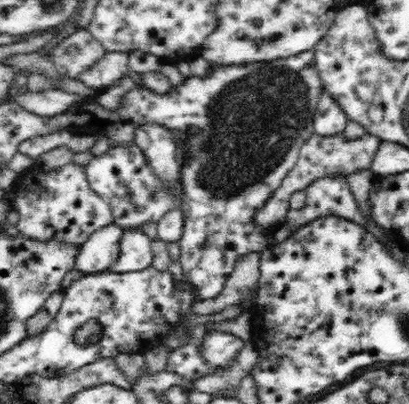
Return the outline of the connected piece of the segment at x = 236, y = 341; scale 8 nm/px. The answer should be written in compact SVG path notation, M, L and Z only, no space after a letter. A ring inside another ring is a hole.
M207 331L201 341L201 353L212 367L211 374L226 370L235 361L237 353L243 349L245 342L232 333Z

